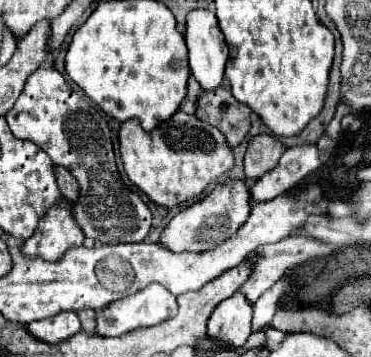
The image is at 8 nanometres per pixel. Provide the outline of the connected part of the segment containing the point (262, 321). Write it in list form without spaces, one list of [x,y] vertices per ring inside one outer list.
[[[280,279],[274,287],[270,287],[268,291],[264,291],[260,295],[260,299],[254,303],[254,317],[252,317],[252,331],[264,329],[270,325],[276,309],[278,309],[278,301],[280,297],[292,287],[292,279]]]

